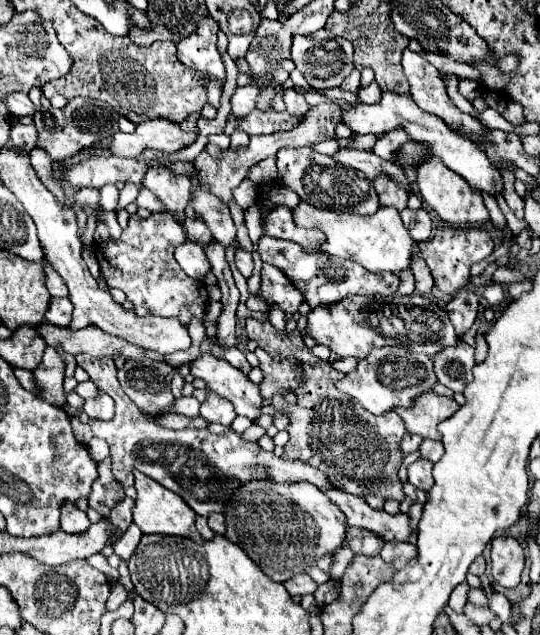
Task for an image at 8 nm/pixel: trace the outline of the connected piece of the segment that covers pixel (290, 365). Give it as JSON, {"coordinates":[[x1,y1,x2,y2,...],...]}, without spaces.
{"coordinates":[[257,348,255,354,259,358,259,368,263,372,263,382,259,384,263,400,269,400,279,390,301,386,301,370,295,360,273,360,261,348]]}

